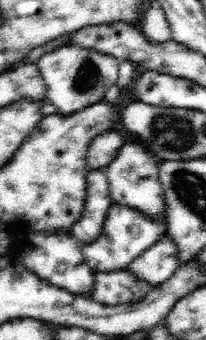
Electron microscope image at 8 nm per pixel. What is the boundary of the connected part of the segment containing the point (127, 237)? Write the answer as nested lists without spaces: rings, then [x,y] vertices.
[[[112,204],[106,212],[101,235],[90,243],[84,243],[82,253],[88,266],[95,272],[120,271],[142,255],[148,247],[169,236],[166,217],[149,217],[148,214],[124,204]]]

